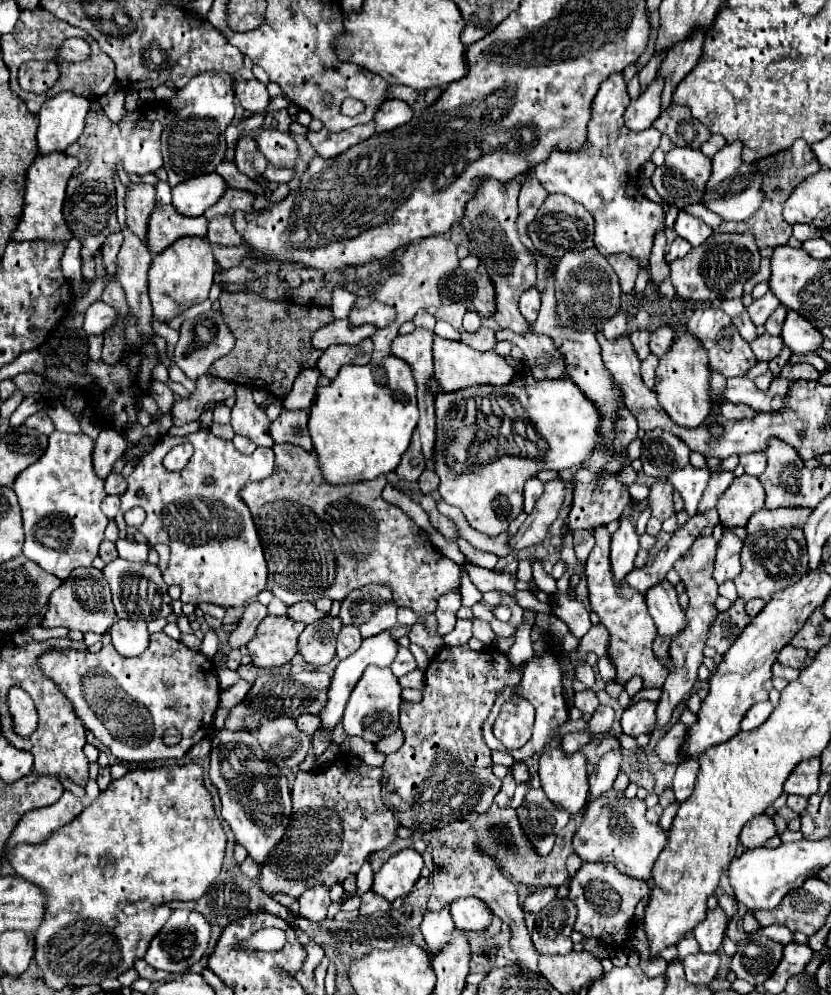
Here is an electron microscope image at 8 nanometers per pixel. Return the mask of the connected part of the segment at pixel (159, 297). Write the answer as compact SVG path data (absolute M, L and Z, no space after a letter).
M180 238L162 254L154 256L148 272L148 294L154 308L154 318L166 322L180 316L190 306L204 302L214 282L214 268L216 260L212 256L210 244L202 238Z

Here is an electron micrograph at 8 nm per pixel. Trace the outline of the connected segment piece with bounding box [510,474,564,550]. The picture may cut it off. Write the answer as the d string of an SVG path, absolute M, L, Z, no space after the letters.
M558 474L554 480L544 484L544 494L536 502L532 514L520 526L518 534L510 538L512 550L522 550L544 540L550 524L556 520L564 502L564 480Z

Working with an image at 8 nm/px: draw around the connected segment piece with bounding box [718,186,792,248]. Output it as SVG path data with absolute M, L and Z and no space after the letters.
M764 186L764 202L752 214L752 218L744 222L722 222L718 232L722 234L752 234L756 238L756 244L760 248L774 248L788 244L788 238L792 236L792 226L784 222L782 218L782 206L786 198L792 194L790 188L768 188Z

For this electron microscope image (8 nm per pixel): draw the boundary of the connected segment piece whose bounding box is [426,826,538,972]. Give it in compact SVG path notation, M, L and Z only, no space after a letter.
M454 826L438 828L432 832L430 846L432 846L432 856L434 856L434 874L432 874L432 896L428 900L426 910L428 912L442 910L444 906L448 906L452 900L456 900L460 896L480 898L482 902L486 902L486 906L492 910L492 914L496 914L502 922L506 922L510 926L510 934L512 934L510 950L514 952L516 960L524 968L538 972L538 952L534 950L534 944L526 930L524 910L518 902L516 886L514 886L514 882L510 882L508 878L502 876L502 872L496 868L492 858L488 858L476 850L476 832L472 832L472 830L456 832Z

